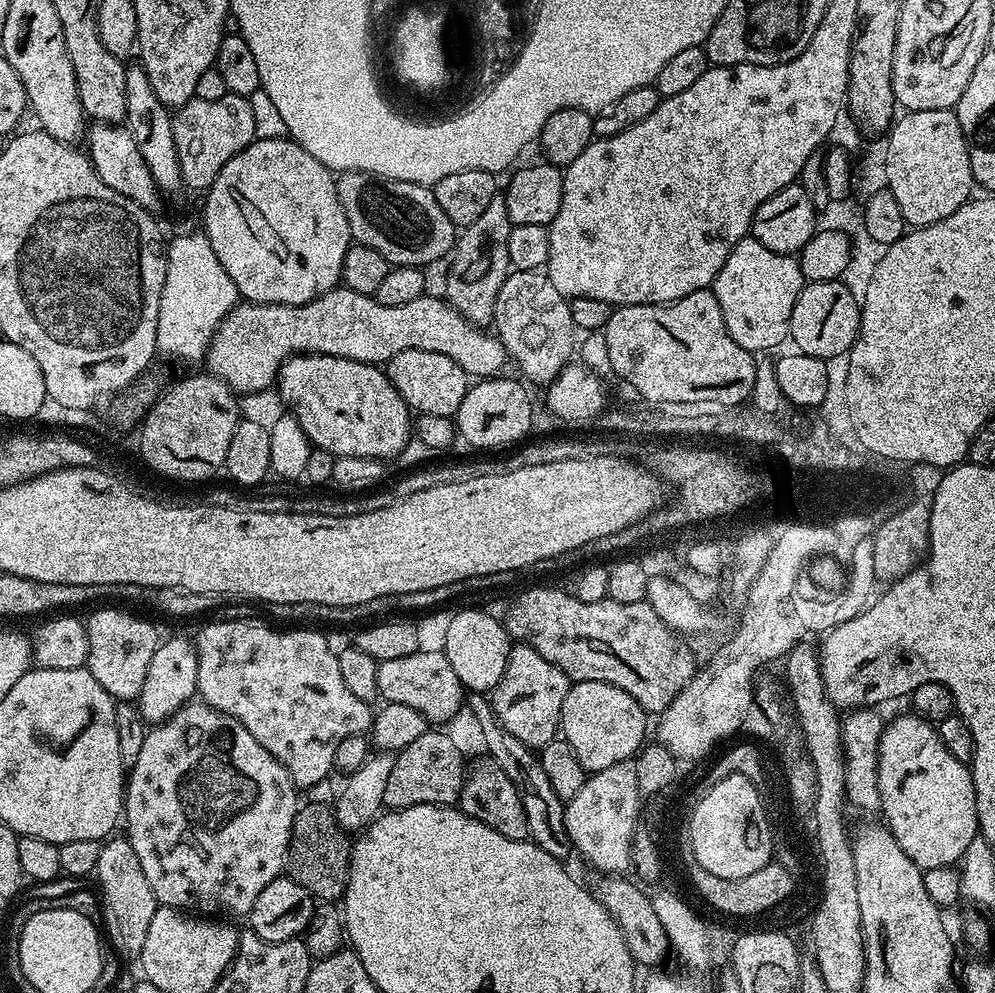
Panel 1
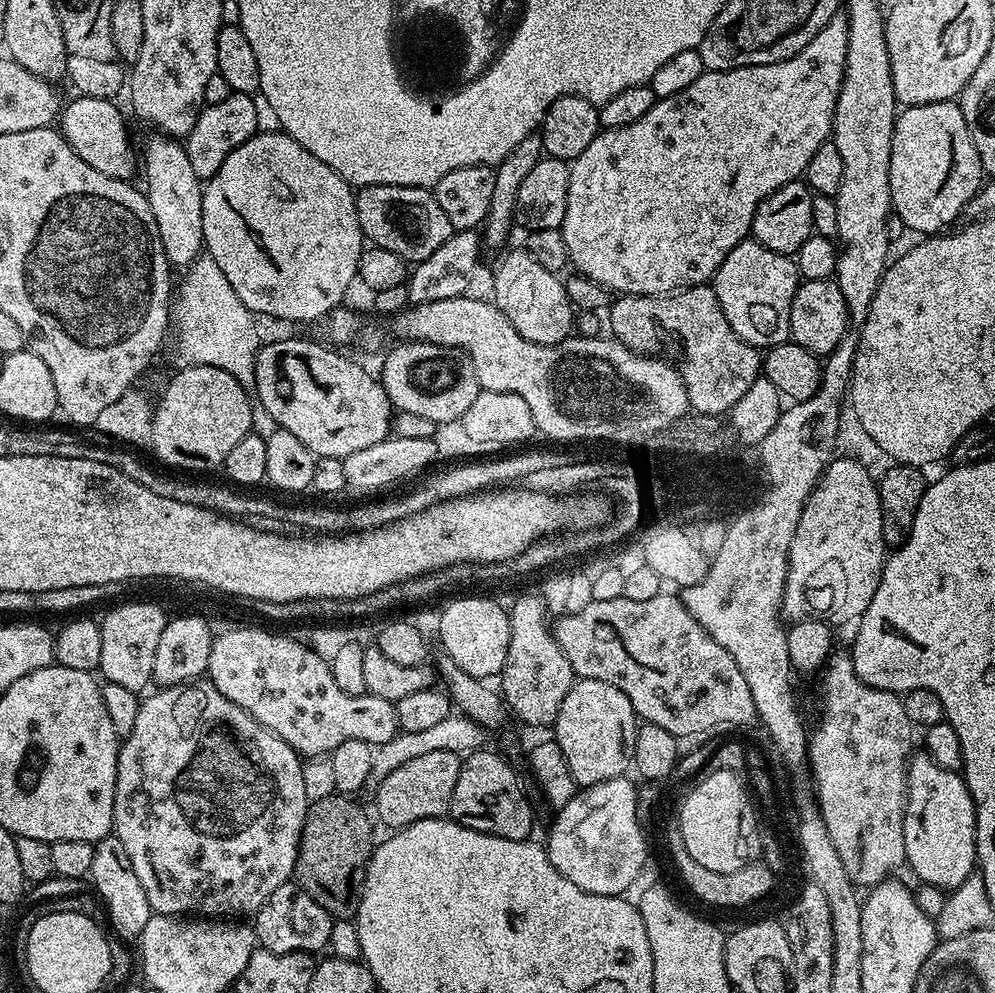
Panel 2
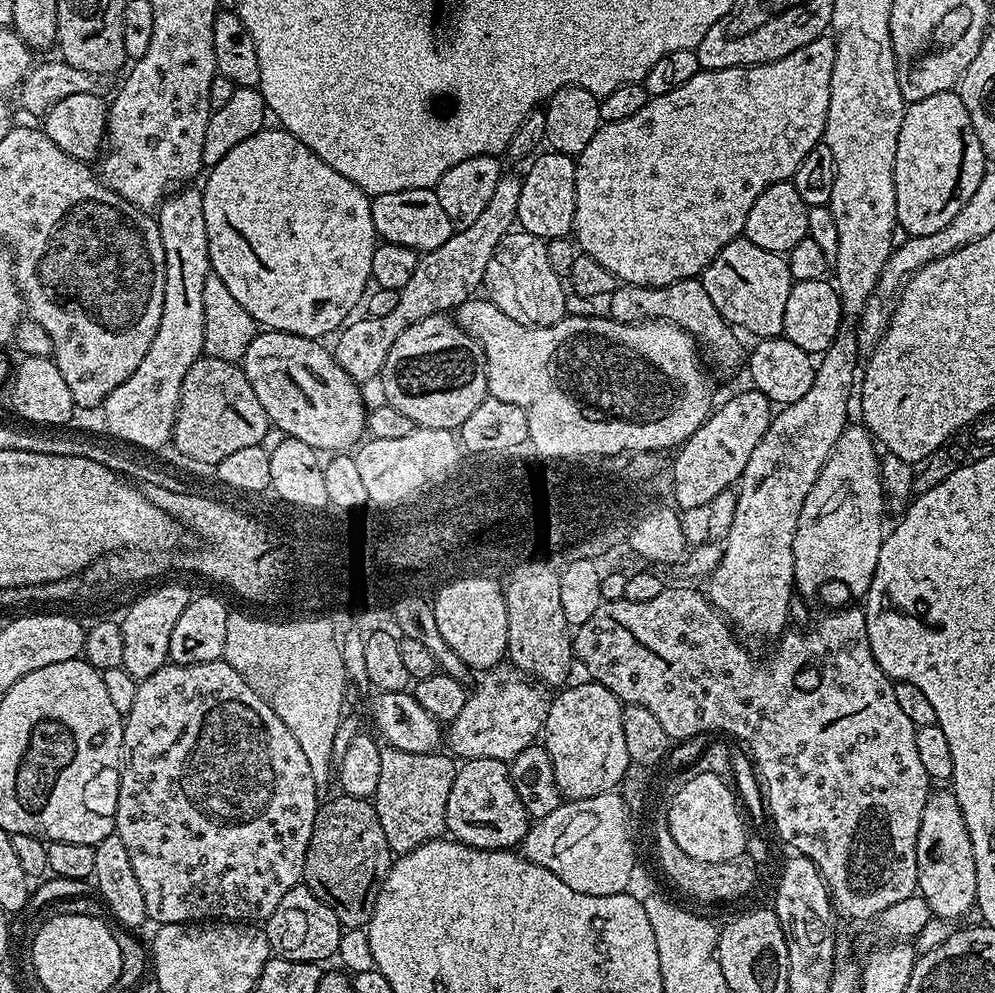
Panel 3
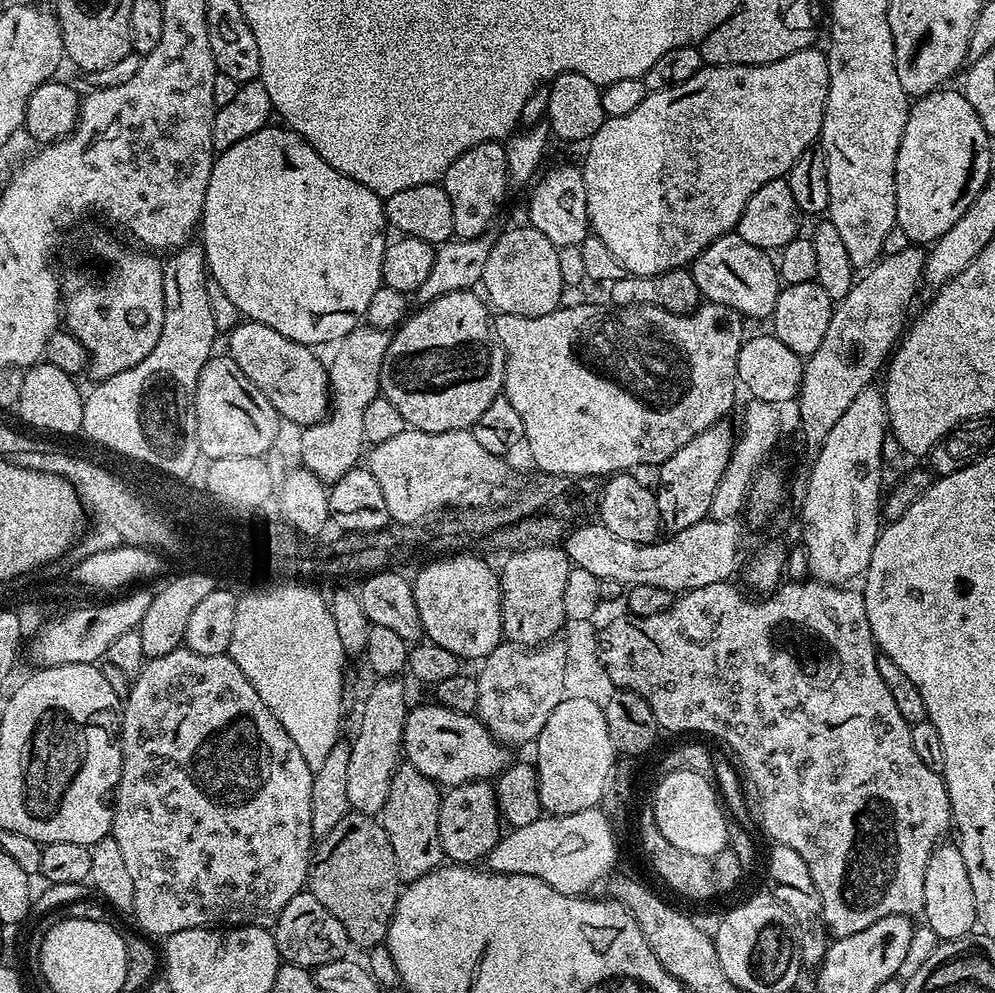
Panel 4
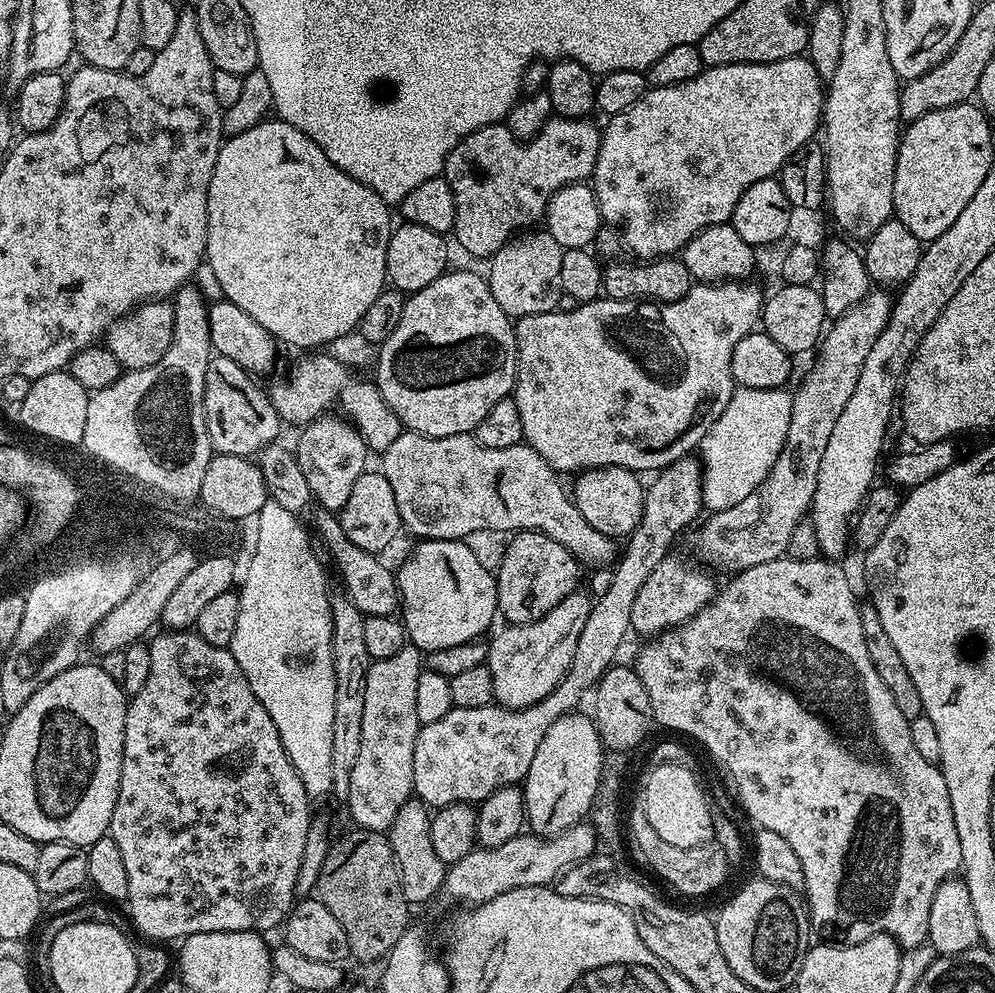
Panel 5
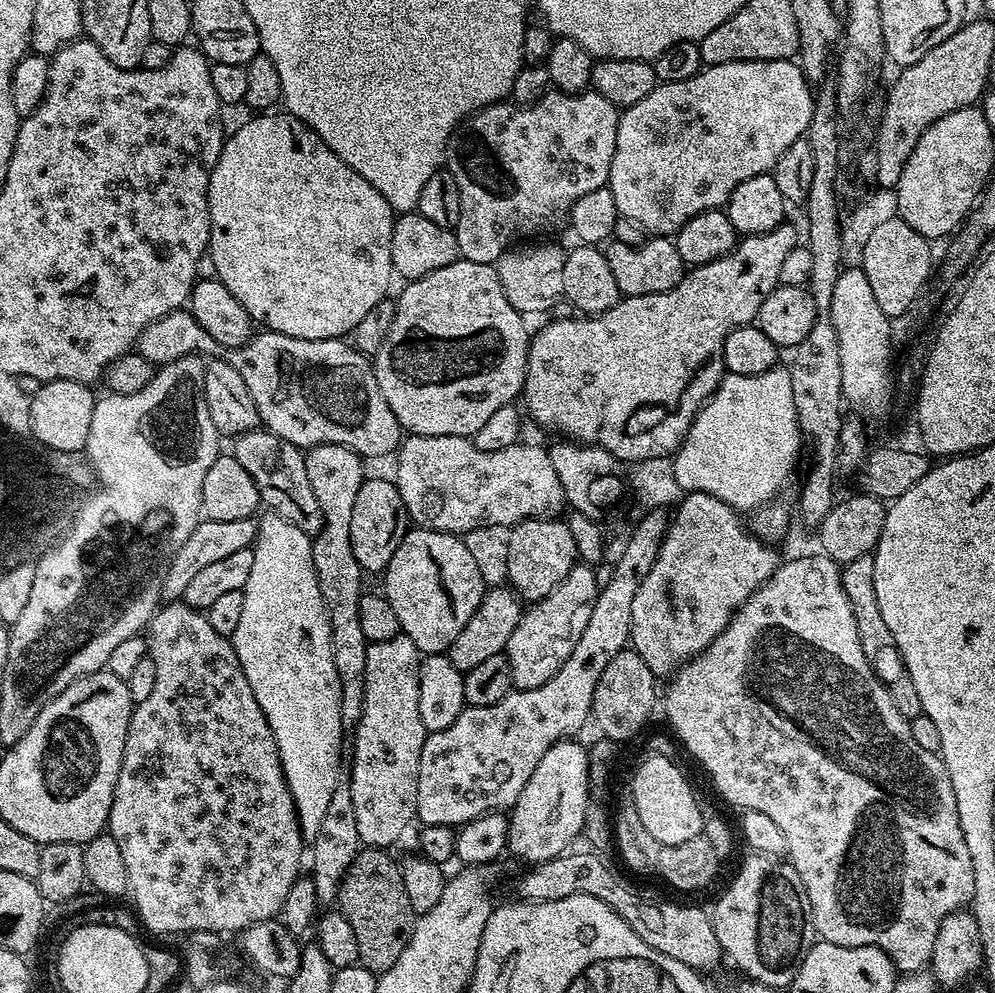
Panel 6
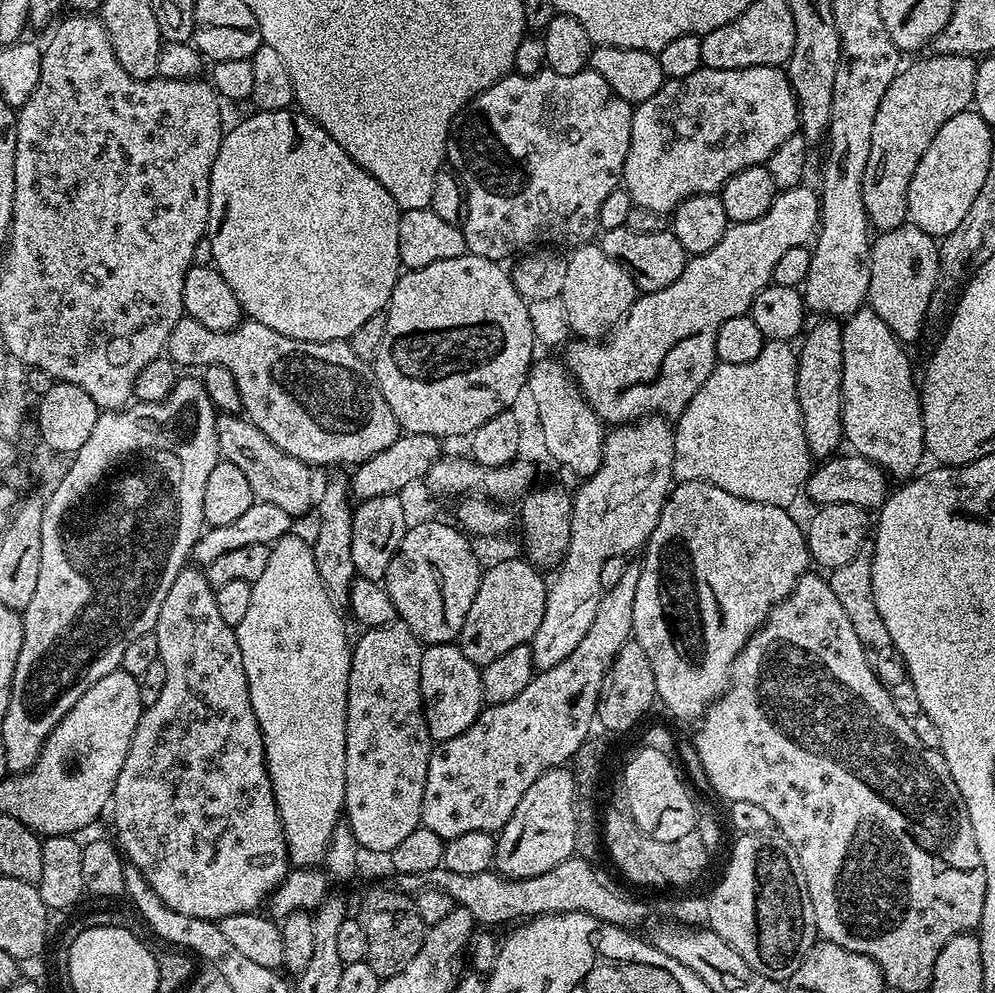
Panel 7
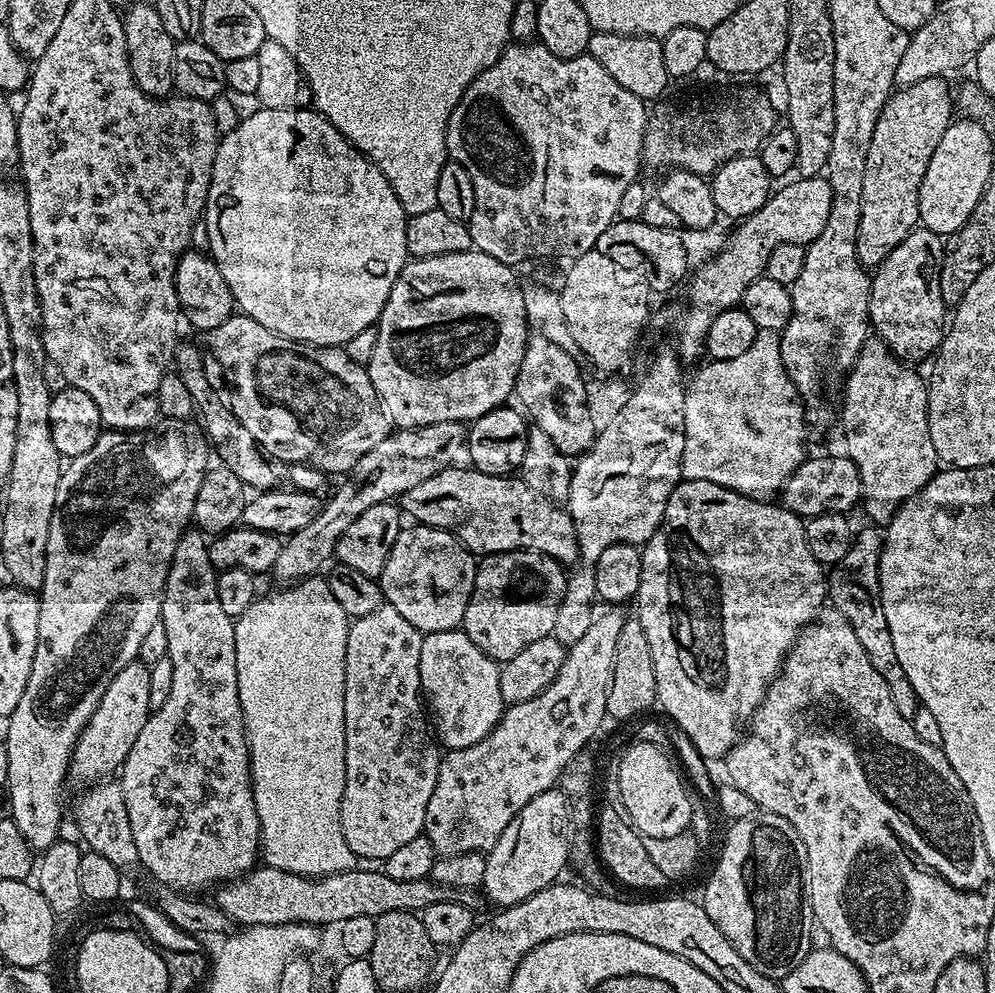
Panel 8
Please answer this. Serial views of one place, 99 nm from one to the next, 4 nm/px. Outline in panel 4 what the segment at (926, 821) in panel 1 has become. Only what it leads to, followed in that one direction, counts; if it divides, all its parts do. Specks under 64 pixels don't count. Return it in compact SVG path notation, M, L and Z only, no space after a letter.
M941 842L930 854L930 862L926 862L926 882L924 883L924 910L926 927L934 930L937 941L961 940L977 927L976 903L974 902L974 886L970 886L970 874L966 874L966 862L962 858L959 847L955 843Z

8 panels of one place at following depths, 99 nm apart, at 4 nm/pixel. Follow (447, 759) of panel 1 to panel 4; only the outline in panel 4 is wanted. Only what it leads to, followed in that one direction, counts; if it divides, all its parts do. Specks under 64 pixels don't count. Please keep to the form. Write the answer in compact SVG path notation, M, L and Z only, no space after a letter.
M404 762L397 767L390 782L390 792L378 814L380 825L390 838L401 881L411 882L422 878L425 872L433 872L445 859L438 834L438 814L442 799L441 785L426 778L413 764Z

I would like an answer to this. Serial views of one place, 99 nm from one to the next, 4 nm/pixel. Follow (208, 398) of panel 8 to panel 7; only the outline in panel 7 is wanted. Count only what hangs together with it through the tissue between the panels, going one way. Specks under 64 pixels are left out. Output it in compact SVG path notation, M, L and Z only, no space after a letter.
M240 414L217 415L216 433L221 457L234 462L234 466L242 470L242 475L250 482L250 490L254 490L257 500L271 502L294 518L306 515L311 504L313 507L313 469L298 458L286 454L286 450L274 446L274 442L270 442L270 438L266 438L266 434L262 434L262 430L258 430L258 426L254 426L251 420Z

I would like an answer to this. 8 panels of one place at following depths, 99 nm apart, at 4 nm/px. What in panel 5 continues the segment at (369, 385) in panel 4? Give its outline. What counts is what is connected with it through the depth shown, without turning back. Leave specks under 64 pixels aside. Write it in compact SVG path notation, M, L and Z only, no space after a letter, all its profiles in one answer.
M340 414L332 415L319 416L318 419L303 425L299 429L300 437L297 438L296 444L294 443L294 451L298 466L302 466L302 474L306 477L306 486L310 486L312 491L313 501L317 505L320 503L319 507L323 511L336 514L339 513L342 506L346 506L347 500L350 499L350 489L353 488L354 482L358 482L358 478L366 471L367 464L364 463L367 462L368 456L370 457L370 449L365 444L360 431L352 425L351 420Z

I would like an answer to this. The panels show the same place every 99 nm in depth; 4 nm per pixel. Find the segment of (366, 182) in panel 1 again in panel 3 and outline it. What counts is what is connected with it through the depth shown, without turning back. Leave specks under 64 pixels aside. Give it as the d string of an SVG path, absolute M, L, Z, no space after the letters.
M431 188L398 190L394 194L371 197L371 201L374 230L383 243L406 246L423 254L442 246L442 242L453 234L454 226L438 203L438 194Z

